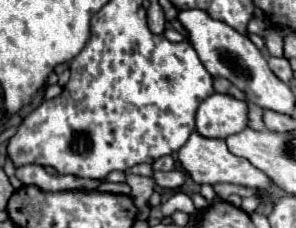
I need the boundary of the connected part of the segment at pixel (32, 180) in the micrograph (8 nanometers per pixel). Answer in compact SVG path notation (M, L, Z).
M27 164L27 166L19 166L17 168L17 178L23 182L23 186L37 186L43 192L65 192L65 190L73 190L73 188L95 188L101 182L97 180L81 180L81 178L73 178L73 176L51 176L45 168L37 166L37 164Z

